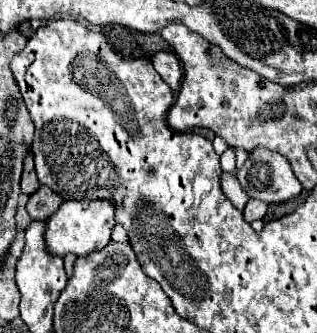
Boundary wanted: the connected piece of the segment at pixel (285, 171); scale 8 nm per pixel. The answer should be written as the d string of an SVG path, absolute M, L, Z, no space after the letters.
M255 148L255 150L251 150L249 158L237 170L235 176L239 178L241 186L245 188L245 192L251 198L259 198L259 200L265 200L269 204L279 204L279 202L297 198L301 194L301 182L293 174L289 160L285 160L285 156L281 156L281 154L277 154L275 150L269 150L269 148Z

